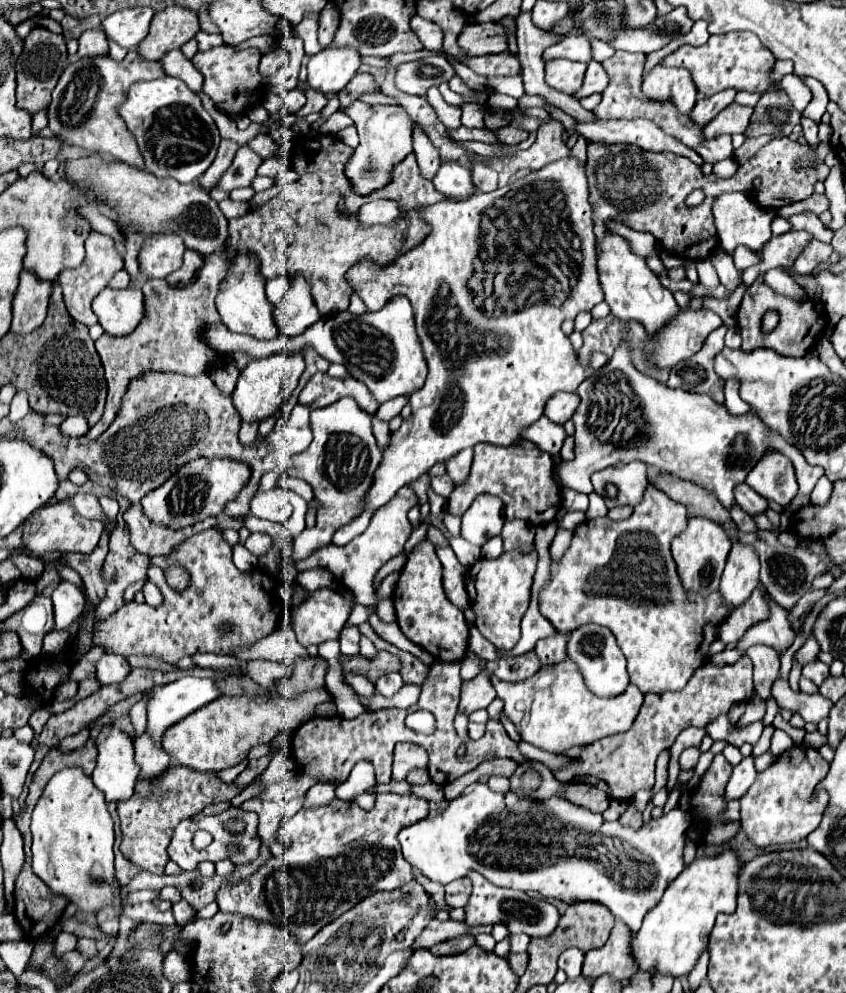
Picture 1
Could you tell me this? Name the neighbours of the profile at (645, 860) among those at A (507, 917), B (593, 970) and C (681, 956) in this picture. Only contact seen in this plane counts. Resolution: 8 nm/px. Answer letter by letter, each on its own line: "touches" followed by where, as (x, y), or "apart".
A: touches (492, 883)
B: touches (624, 923)
C: touches (658, 901)

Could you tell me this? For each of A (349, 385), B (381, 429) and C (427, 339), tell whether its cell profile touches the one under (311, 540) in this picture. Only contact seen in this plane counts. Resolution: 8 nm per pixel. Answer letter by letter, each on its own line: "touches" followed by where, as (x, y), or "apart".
A: touches (340, 398)
B: touches (373, 434)
C: touches (372, 481)

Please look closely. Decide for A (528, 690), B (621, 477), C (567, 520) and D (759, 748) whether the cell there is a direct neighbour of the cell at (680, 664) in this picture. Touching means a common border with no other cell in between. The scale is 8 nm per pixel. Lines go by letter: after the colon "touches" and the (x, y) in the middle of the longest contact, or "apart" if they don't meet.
A: touches (637, 687)
B: touches (642, 496)
C: touches (580, 524)
D: apart

